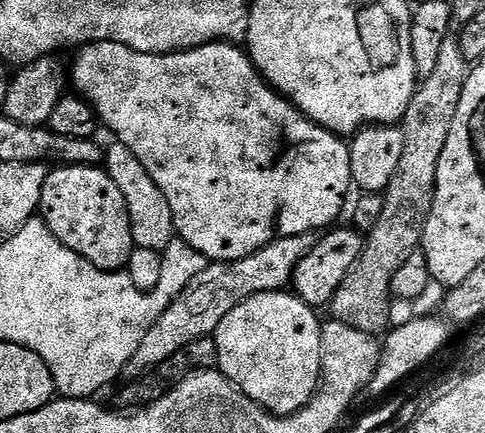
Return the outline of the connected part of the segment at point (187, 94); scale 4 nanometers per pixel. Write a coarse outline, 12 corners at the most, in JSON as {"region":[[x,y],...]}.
{"region":[[229,41],[72,89],[231,263],[332,228],[349,143]]}

